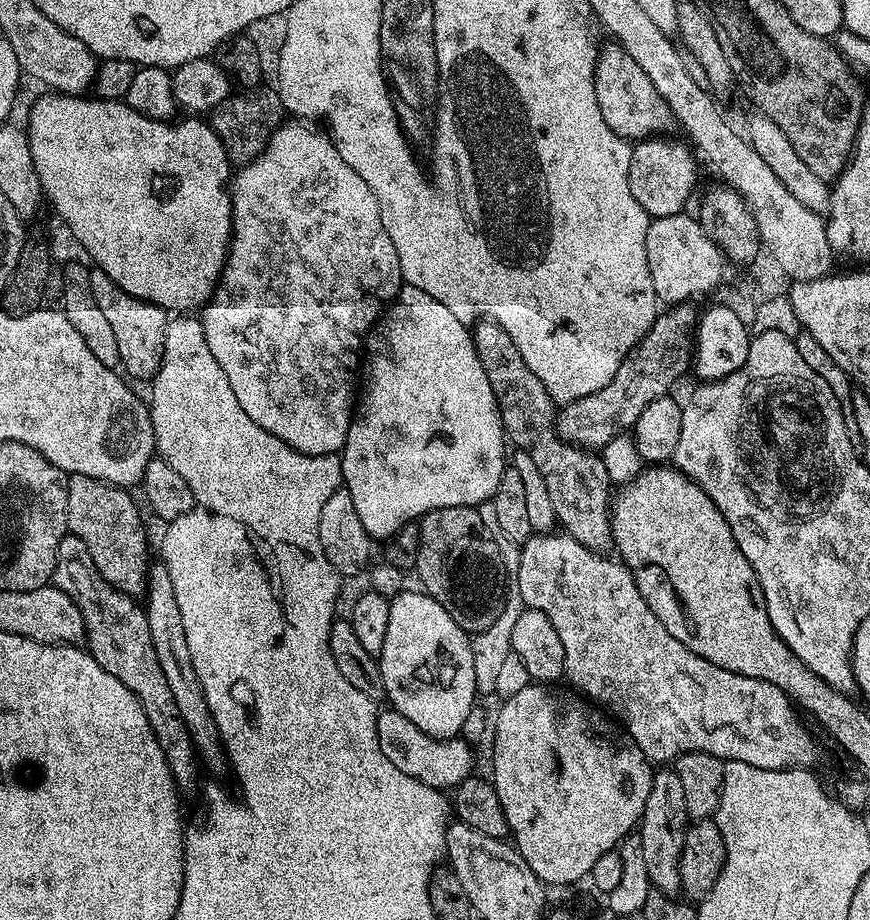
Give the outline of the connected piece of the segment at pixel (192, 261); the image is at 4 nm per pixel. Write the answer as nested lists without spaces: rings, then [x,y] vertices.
[[[44,94],[32,104],[28,112],[26,131],[30,142],[30,154],[34,158],[34,170],[44,191],[47,203],[61,216],[62,224],[69,227],[78,242],[89,251],[92,264],[101,268],[126,294],[150,302],[169,314],[192,314],[203,309],[215,292],[224,265],[228,263],[228,246],[232,242],[232,193],[230,191],[230,157],[224,144],[214,134],[211,123],[204,118],[184,118],[175,122],[155,120],[138,114],[127,102],[119,100],[84,100],[83,95]]]

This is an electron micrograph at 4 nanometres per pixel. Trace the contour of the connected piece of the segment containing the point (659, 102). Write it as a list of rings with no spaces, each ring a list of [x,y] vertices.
[[[609,43],[609,48],[601,47],[596,57],[596,78],[594,90],[598,98],[598,110],[606,118],[606,126],[614,130],[626,141],[639,142],[649,138],[668,134],[674,128],[674,119],[670,106],[654,88],[654,82],[646,76],[642,66],[630,58],[619,44]]]

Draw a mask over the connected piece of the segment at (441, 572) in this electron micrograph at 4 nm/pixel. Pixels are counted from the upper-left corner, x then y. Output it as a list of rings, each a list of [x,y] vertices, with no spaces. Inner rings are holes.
[[[462,506],[436,508],[420,517],[418,527],[420,541],[414,572],[420,575],[419,587],[444,607],[463,632],[486,630],[502,614],[506,587],[504,568],[496,553],[497,541],[484,533],[479,511]]]

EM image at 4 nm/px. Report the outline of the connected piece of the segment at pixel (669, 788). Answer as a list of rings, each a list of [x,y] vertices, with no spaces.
[[[668,766],[653,771],[650,795],[646,797],[646,810],[642,810],[638,835],[642,842],[642,859],[646,862],[646,874],[650,874],[655,891],[669,894],[680,892],[680,859],[689,823],[682,778],[678,778],[676,771]]]

